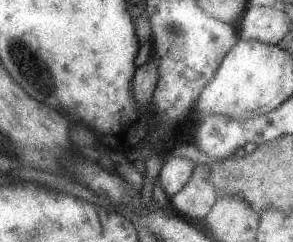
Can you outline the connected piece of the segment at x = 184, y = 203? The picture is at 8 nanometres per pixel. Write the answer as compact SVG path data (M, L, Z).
M197 164L188 184L169 198L172 209L192 220L206 218L217 201L215 186L209 180L210 172L208 165Z

